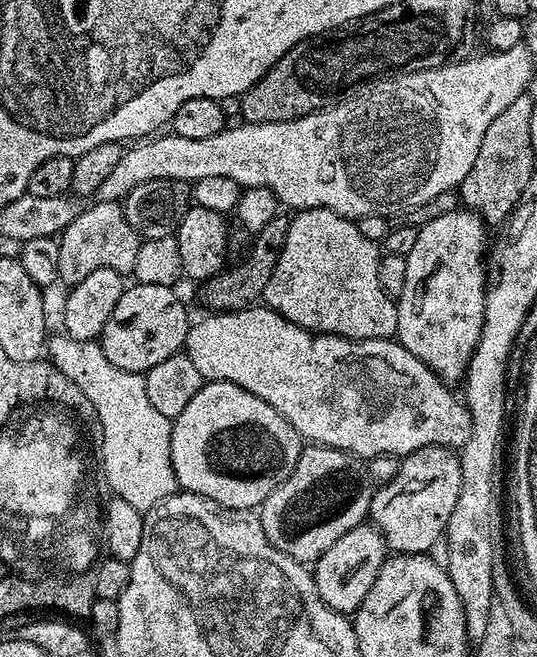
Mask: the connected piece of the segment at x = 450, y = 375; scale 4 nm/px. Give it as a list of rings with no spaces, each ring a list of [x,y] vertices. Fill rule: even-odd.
[[[457,210],[418,229],[417,241],[406,257],[406,287],[396,300],[398,326],[395,339],[441,380],[460,382],[467,373],[468,363],[472,361],[482,334],[484,297],[490,283],[486,271],[486,248],[484,252],[484,243],[488,240],[484,233],[486,225],[475,212]]]

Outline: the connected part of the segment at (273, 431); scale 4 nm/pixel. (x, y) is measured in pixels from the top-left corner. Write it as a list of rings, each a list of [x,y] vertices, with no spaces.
[[[206,382],[198,394],[190,398],[186,410],[172,420],[170,458],[177,485],[183,491],[205,496],[227,508],[259,509],[264,499],[290,478],[301,451],[301,436],[290,422],[286,422],[286,418],[282,418],[282,414],[278,414],[278,410],[274,410],[274,406],[230,382]]]

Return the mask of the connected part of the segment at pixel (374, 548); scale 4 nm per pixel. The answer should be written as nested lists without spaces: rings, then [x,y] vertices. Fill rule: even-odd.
[[[362,523],[342,534],[342,538],[338,538],[338,542],[334,542],[334,546],[330,546],[330,550],[314,562],[312,577],[322,602],[326,602],[326,606],[335,612],[354,614],[358,606],[362,606],[366,594],[370,594],[370,586],[374,586],[374,578],[378,578],[378,570],[382,570],[389,555],[390,549],[384,542],[384,535],[371,523]]]

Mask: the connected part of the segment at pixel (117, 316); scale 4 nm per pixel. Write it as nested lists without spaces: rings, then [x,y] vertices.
[[[137,283],[125,287],[98,341],[106,358],[110,358],[114,366],[146,374],[158,366],[158,362],[166,362],[166,358],[177,355],[183,349],[190,319],[183,302],[176,297],[176,291],[175,287]]]

